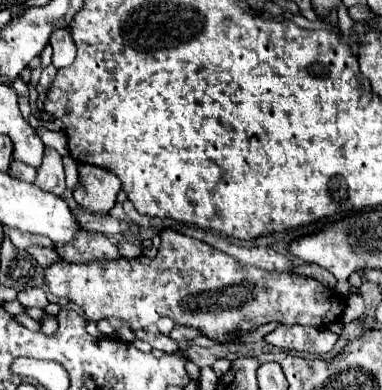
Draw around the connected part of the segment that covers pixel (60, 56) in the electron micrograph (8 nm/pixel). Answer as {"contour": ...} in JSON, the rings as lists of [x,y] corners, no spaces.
{"contour":[[[66,28],[54,30],[54,34],[50,36],[50,44],[54,48],[52,64],[56,68],[64,68],[76,58],[76,44],[74,44],[74,40]]]}

